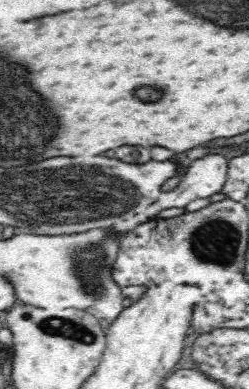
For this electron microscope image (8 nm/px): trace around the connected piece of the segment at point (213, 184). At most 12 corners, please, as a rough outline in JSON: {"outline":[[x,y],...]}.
{"outline":[[210,153],[188,165],[178,185],[162,193],[140,223],[158,209],[219,193],[228,159]]}

